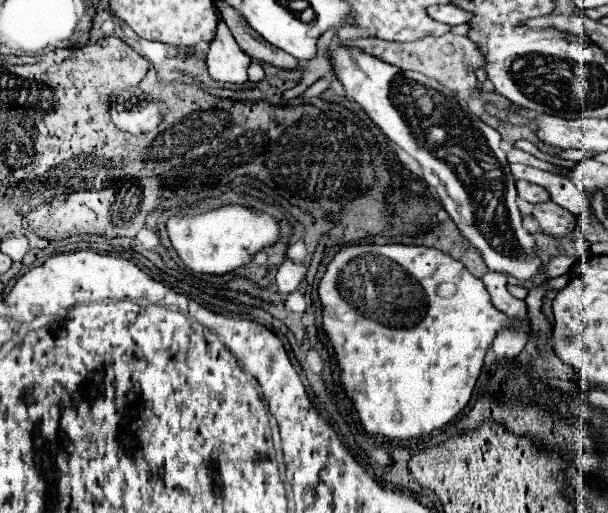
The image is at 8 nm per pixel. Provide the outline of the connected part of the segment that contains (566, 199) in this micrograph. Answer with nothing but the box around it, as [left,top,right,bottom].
[510,164,588,216]

